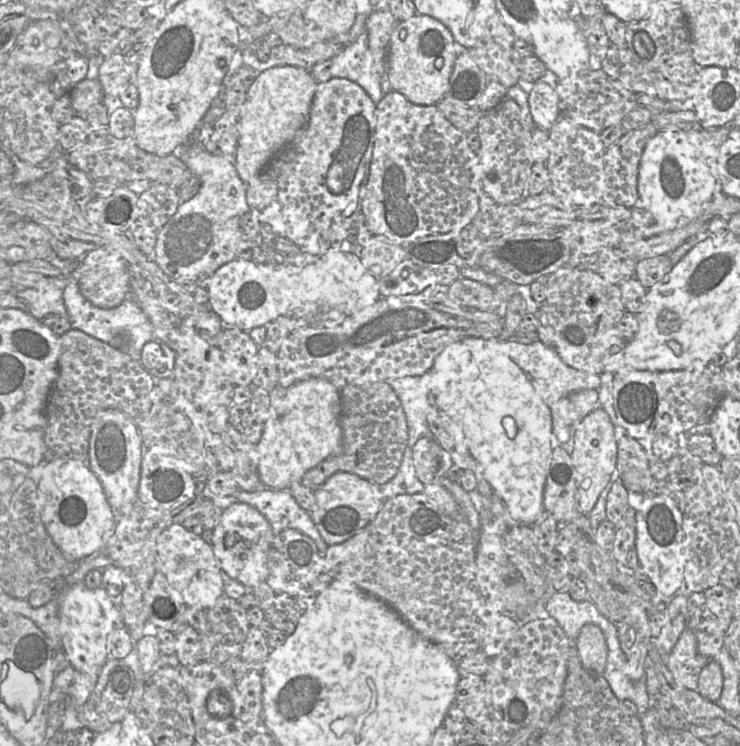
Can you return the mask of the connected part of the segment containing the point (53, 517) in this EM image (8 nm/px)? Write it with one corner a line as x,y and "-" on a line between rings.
56,459
48,462
38,481
38,490
43,525
53,543
66,557
79,562
103,551
115,531
118,515
113,512
100,480
86,461

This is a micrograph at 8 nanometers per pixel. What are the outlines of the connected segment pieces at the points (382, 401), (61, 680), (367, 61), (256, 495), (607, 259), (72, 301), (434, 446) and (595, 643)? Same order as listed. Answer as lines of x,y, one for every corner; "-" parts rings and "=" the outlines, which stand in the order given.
386,381
345,385
340,395
342,451
307,471
301,483
316,490
333,474
346,472
381,486
396,475
408,444
408,425
401,402
=
72,666
57,673
53,689
60,693
66,693
75,700
75,707
81,707
87,703
93,692
100,671
80,672
=
364,29
353,43
334,57
315,64
309,71
317,83
326,82
332,78
345,78
357,83
376,105
384,95
381,88
381,74
375,71
371,63
367,33
=
262,487
253,492
240,491
236,499
262,513
276,535
284,529
296,529
309,536
315,543
320,555
325,555
328,545
320,535
310,513
298,505
288,490
273,490
=
606,247
598,253
597,273
607,282
619,285
635,277
637,260
619,247
=
75,269
68,277
68,284
63,291
63,301
73,329
83,331
87,335
125,352
139,363
144,345
155,339
152,324
130,296
126,297
119,306
110,309
96,307
87,301
79,290
=
431,436
421,437
413,447
413,463
418,479
424,484
435,482
439,477
442,447
=
584,625
574,647
587,670
603,675
607,664
607,644
602,630
597,625

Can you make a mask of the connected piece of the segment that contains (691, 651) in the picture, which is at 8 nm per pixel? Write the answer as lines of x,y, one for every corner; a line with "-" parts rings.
686,628
667,656
666,665
677,682
698,692
699,675
710,660
698,652
695,631

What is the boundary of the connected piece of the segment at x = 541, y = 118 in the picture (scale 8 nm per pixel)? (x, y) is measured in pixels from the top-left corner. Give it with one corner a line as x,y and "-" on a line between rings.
544,81
534,83
529,93
529,106
534,122
544,130
550,131
559,119
559,96

